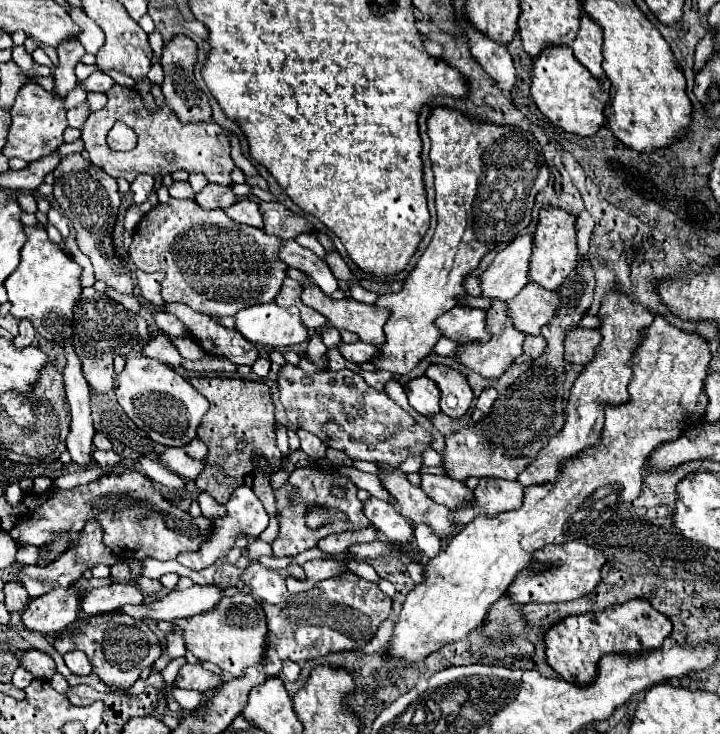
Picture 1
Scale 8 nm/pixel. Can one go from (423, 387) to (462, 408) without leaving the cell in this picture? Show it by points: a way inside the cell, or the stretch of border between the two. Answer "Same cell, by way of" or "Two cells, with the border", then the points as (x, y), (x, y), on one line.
Two cells, with the border (425, 375), (428, 378), (434, 380), (436, 386), (438, 386), (439, 388), (441, 394), (441, 411)

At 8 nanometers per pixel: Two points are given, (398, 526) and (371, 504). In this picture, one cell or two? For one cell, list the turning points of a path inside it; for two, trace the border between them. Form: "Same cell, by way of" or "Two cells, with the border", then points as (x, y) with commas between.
Same cell, by way of (394, 531), (380, 507)

